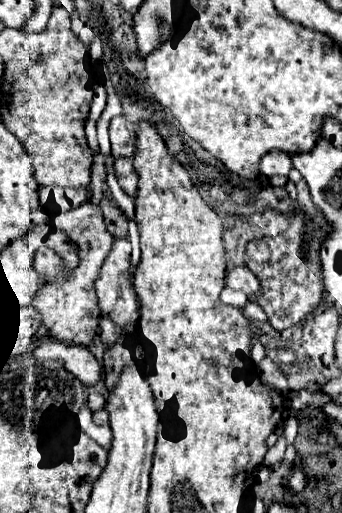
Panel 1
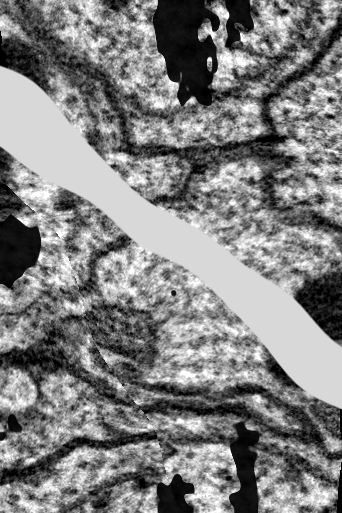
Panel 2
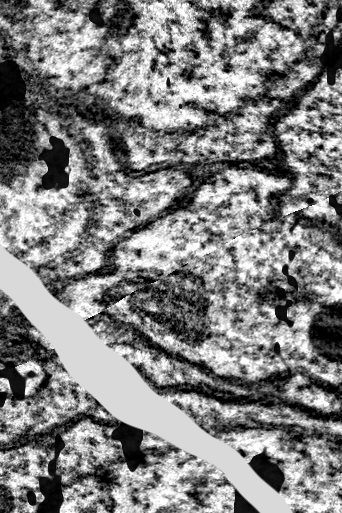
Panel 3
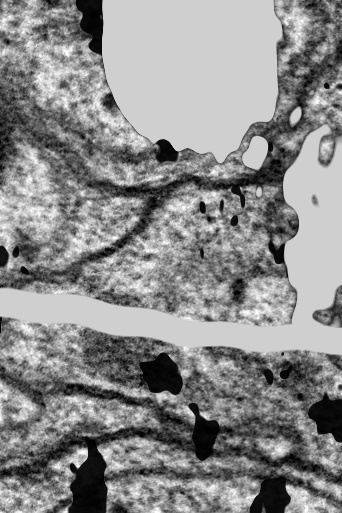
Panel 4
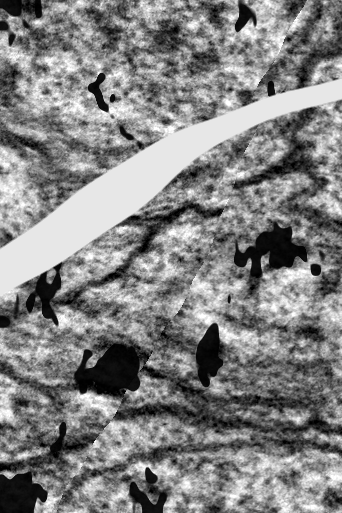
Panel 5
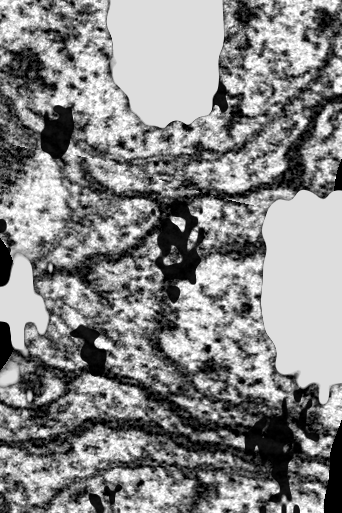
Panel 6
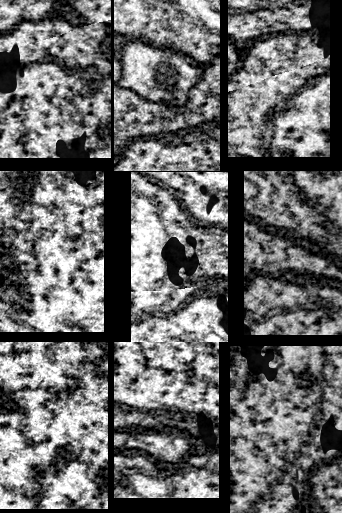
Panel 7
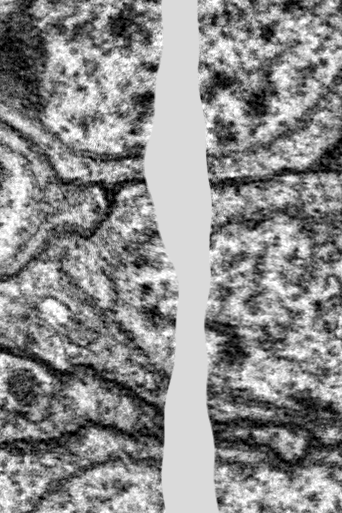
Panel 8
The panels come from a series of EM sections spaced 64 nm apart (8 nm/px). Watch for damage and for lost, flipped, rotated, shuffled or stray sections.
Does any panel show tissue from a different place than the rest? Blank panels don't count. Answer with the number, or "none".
1

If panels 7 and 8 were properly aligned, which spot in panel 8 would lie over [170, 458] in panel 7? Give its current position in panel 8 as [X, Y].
[291, 450]

